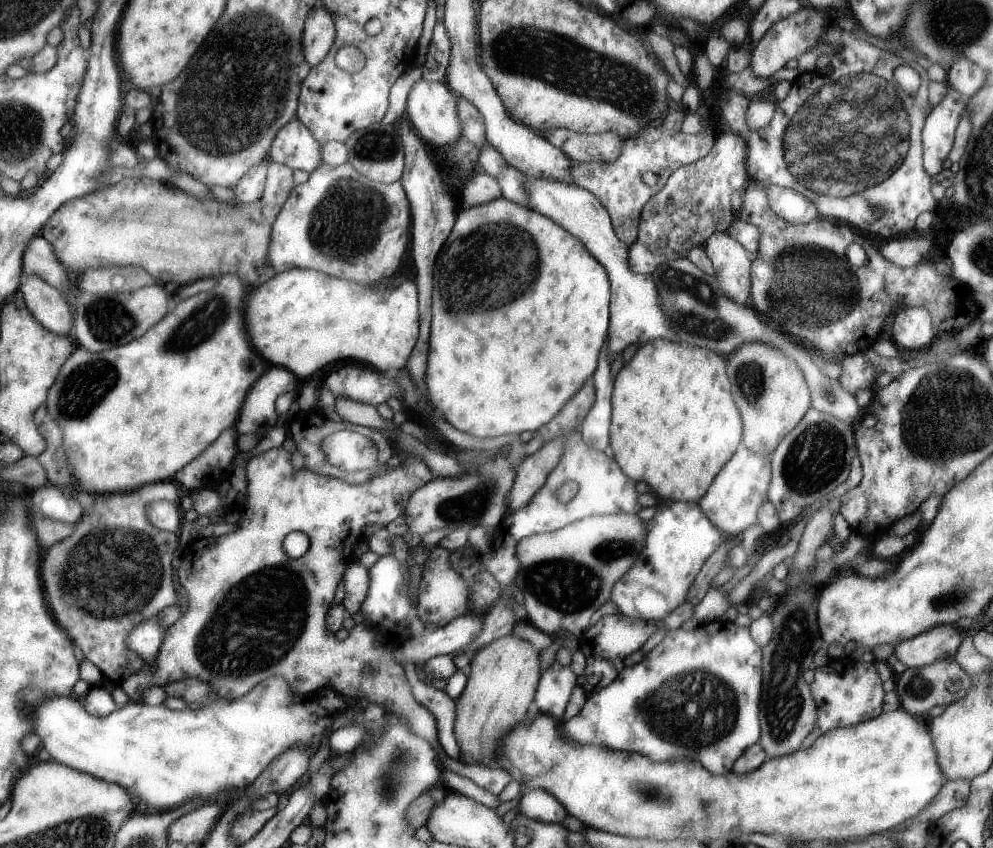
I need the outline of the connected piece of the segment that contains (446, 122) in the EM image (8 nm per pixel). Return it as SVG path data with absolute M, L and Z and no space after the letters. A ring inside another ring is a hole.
M421 78L408 95L404 116L431 148L453 145L462 134L463 125L459 119L459 103L454 92L445 82L431 83Z

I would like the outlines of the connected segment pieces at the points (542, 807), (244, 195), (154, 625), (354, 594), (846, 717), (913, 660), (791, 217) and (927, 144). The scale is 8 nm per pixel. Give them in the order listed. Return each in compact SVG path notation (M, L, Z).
M527 790L517 807L525 817L544 823L561 824L568 815L561 801L546 790Z
M269 159L263 160L258 165L252 165L243 174L240 182L232 188L235 194L234 202L248 204L262 198L266 188L269 163Z
M152 617L140 623L127 638L127 645L136 651L148 665L156 666L156 657L159 655L165 630L159 623L159 618Z
M353 562L344 573L345 595L341 602L352 615L361 610L361 604L368 596L370 575L364 565Z
M846 655L837 660L830 658L824 666L816 668L810 690L817 704L817 717L810 734L803 740L804 748L814 745L818 738L832 729L852 726L883 713L884 690L878 670L874 668L874 661L863 663Z
M936 625L895 645L886 662L892 666L896 660L900 660L909 667L925 667L940 659L952 661L960 644L962 634L954 625Z
M778 185L765 188L771 209L791 223L809 223L821 218L816 205L801 192Z
M949 87L947 96L930 111L923 129L923 166L929 175L945 166L955 144L960 115L966 110L966 98Z

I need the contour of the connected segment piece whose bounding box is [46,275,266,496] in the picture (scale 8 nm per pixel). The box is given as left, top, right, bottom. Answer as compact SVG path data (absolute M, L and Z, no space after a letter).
M224 275L219 277L214 287L207 291L194 294L190 298L180 302L172 312L168 313L162 321L157 322L153 327L147 330L142 337L130 341L125 345L101 352L95 353L89 348L80 347L70 357L67 364L64 365L60 382L52 388L46 407L48 408L48 419L58 420L60 426L65 432L65 447L69 454L71 465L75 469L76 482L79 486L90 494L116 494L116 492L132 492L144 484L152 484L170 480L174 472L179 472L189 462L194 461L200 452L204 452L219 436L223 430L232 427L238 418L238 412L241 411L243 402L247 394L258 378L266 372L266 364L259 354L256 354L246 340L246 328L244 328L244 317L242 316L242 304L244 302L244 281L238 275Z

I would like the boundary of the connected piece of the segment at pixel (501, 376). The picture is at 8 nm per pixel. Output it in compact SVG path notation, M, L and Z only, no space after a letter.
M503 196L483 205L460 205L452 232L439 256L433 268L434 284L446 284L452 278L488 276L496 282L502 278L520 282L522 290L518 290L514 302L502 304L500 308L490 308L480 314L458 314L442 308L442 298L440 294L436 296L434 288L426 378L427 395L436 414L455 429L481 439L520 434L524 430L537 431L592 379L599 366L611 320L611 281L606 268L579 238L556 221Z

